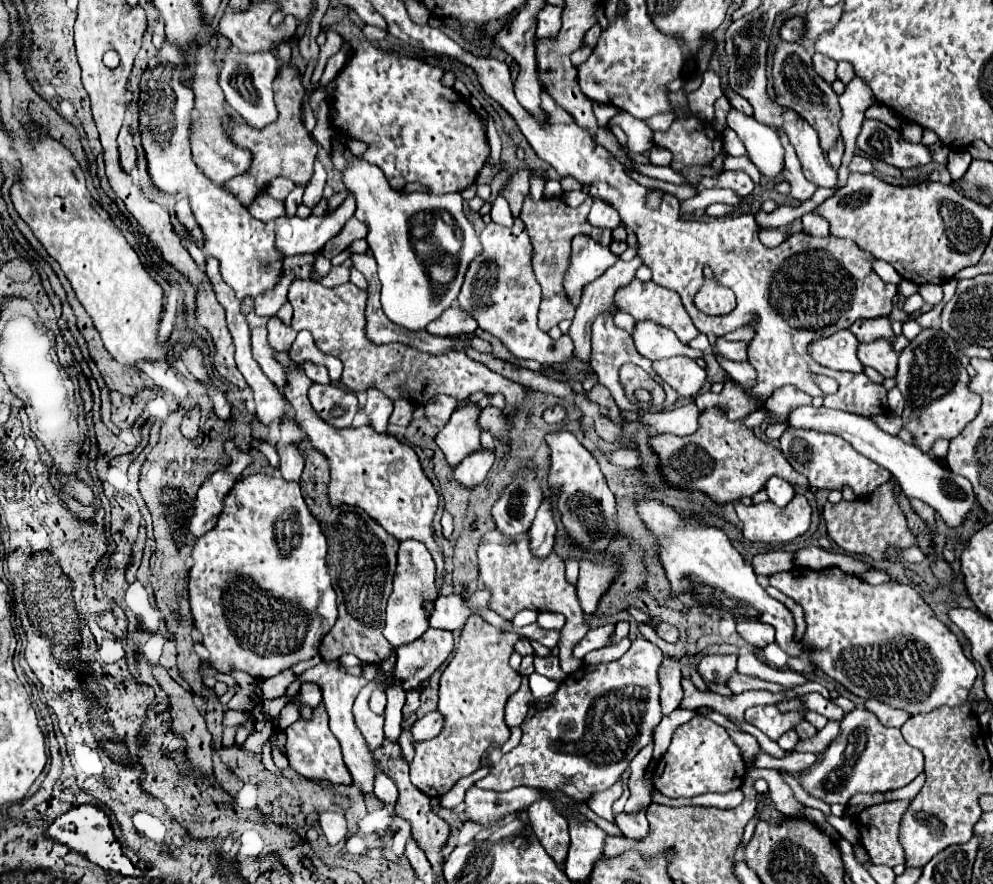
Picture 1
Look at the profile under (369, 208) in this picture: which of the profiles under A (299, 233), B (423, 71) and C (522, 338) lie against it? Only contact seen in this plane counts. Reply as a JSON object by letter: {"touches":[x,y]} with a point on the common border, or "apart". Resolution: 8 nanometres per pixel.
{"A":{"touches":[355,203]},"B":{"touches":[382,171]},"C":{"touches":[469,265]}}

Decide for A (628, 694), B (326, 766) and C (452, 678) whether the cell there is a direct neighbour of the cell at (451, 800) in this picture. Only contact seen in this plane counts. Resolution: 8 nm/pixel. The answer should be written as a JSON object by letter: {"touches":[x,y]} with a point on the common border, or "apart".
{"A":{"touches":[484,776]},"B":"apart","C":{"touches":[458,780]}}

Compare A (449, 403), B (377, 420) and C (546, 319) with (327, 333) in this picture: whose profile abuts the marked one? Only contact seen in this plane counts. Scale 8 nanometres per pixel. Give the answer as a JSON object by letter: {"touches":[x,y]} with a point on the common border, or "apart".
{"A":{"touches":[443,394]},"B":{"touches":[380,391]},"C":"apart"}

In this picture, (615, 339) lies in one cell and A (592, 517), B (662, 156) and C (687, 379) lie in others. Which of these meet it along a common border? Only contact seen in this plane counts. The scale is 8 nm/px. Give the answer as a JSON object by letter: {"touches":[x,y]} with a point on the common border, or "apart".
{"A":"apart","B":"apart","C":{"touches":[653,368]}}

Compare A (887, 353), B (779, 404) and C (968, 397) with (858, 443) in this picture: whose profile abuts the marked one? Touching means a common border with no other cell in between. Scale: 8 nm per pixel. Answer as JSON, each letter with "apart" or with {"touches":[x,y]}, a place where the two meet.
{"A":"apart","B":{"touches":[797,407]},"C":{"touches":[921,448]}}

